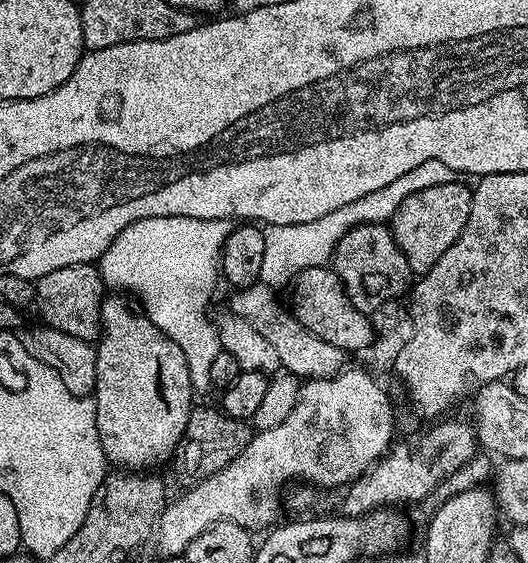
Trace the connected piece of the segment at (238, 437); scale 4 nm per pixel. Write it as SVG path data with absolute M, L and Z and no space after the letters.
M196 405L189 416L189 424L185 424L183 439L175 448L173 455L175 474L184 482L182 484L184 487L190 488L196 482L221 472L225 464L229 464L237 455L245 452L252 437L252 427L244 419L229 416L216 407L214 410L211 406Z

